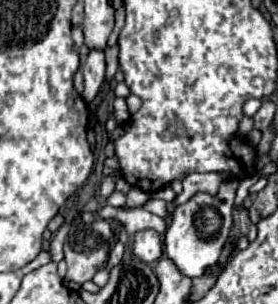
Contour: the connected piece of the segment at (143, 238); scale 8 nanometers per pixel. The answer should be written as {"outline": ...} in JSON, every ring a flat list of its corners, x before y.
{"outline":[[141,230,133,236,133,254,139,256,143,262,151,264,161,258,163,254,163,244,157,240,155,230]]}

